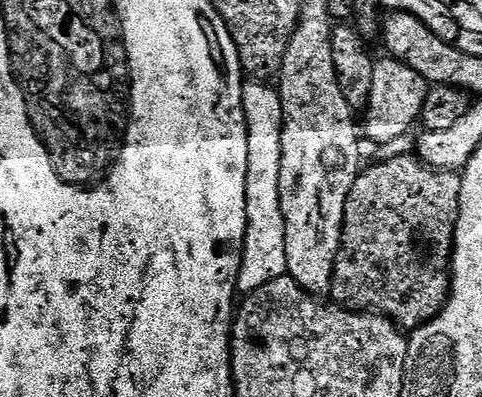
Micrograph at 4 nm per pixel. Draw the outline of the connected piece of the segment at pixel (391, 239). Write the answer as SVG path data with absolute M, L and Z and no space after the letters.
M417 155L400 157L390 161L377 161L373 163L370 169L369 166L362 168L355 179L355 187L351 187L351 195L347 195L347 207L343 215L341 246L339 247L339 255L335 259L335 271L333 272L332 300L340 305L342 309L380 313L382 317L388 317L390 321L394 321L398 327L404 327L409 331L418 329L426 321L432 319L449 299L453 240L455 239L455 227L459 219L459 199L461 198L460 183L460 176L456 172L435 169L425 164Z

